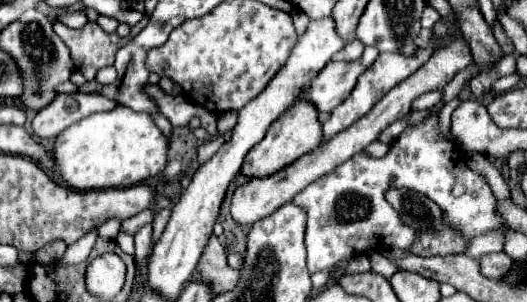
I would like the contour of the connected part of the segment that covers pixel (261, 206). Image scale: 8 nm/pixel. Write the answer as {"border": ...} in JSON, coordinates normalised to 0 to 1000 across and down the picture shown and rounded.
{"border":[[[880,129],[873,136],[861,136],[858,149],[843,156],[839,169],[827,169],[812,209],[805,209],[805,222],[797,222],[786,248],[778,248],[774,262],[767,262],[763,275],[755,275],[744,301],[736,301],[710,354],[706,368],[698,368],[687,394],[679,394],[676,407],[668,407],[660,427],[645,434],[641,447],[634,447],[626,467],[619,467],[615,480],[607,480],[603,493],[573,513],[569,526],[562,526],[558,540],[543,546],[539,560],[509,579],[509,586],[474,586],[471,606],[463,613],[452,613],[444,626],[444,646],[440,646],[440,679],[436,679],[436,699],[440,699],[440,719],[448,738],[455,745],[478,745],[493,725],[501,725],[505,712],[516,712],[524,692],[531,692],[539,672],[554,666],[554,652],[562,639],[569,639],[581,613],[588,613],[592,599],[600,599],[607,579],[619,579],[622,566],[630,566],[634,553],[641,553],[645,540],[660,533],[668,513],[683,507],[694,480],[702,480],[706,467],[717,460],[717,447],[736,421],[744,414],[748,401],[763,394],[774,368],[778,368],[778,341],[808,308],[808,301],[824,301],[824,295],[839,295],[861,242],[869,242],[873,228],[880,228],[888,209],[896,202],[896,182],[892,182],[892,162],[888,162],[888,142]]]}

